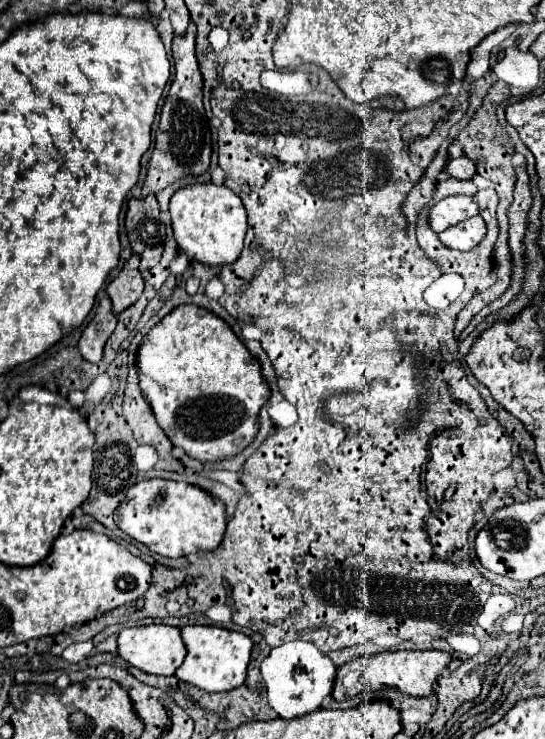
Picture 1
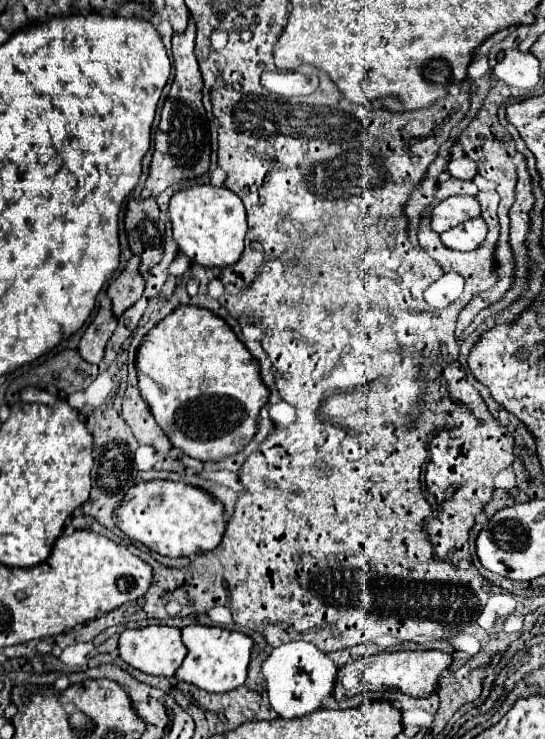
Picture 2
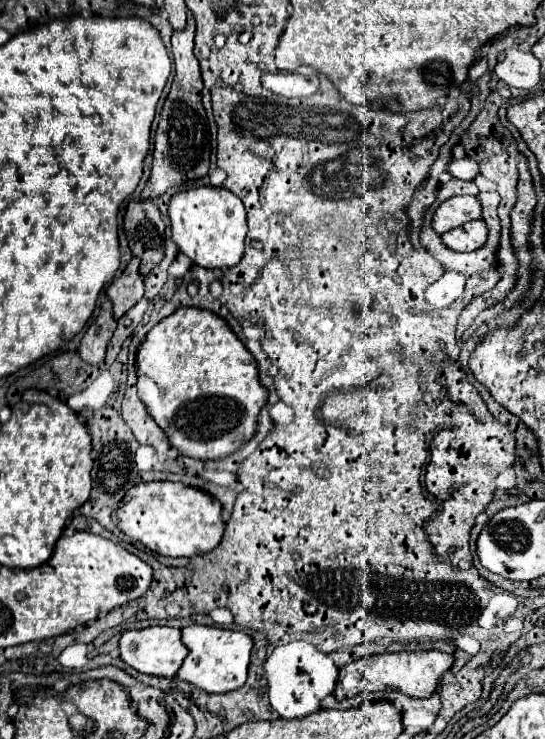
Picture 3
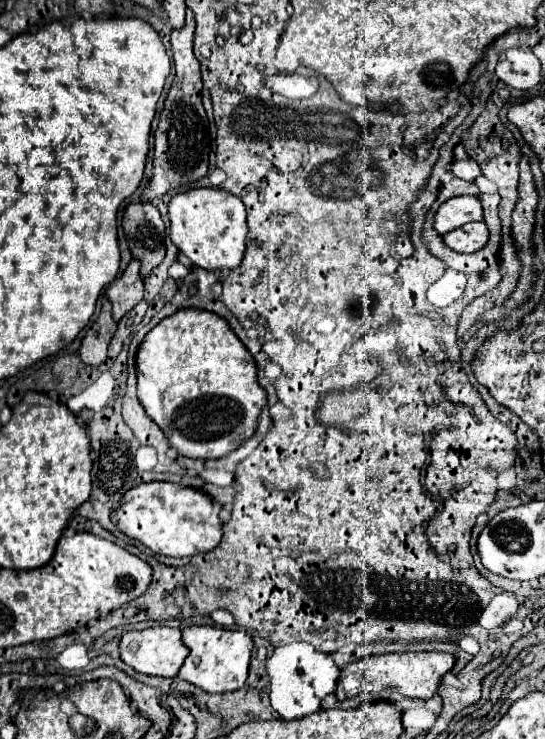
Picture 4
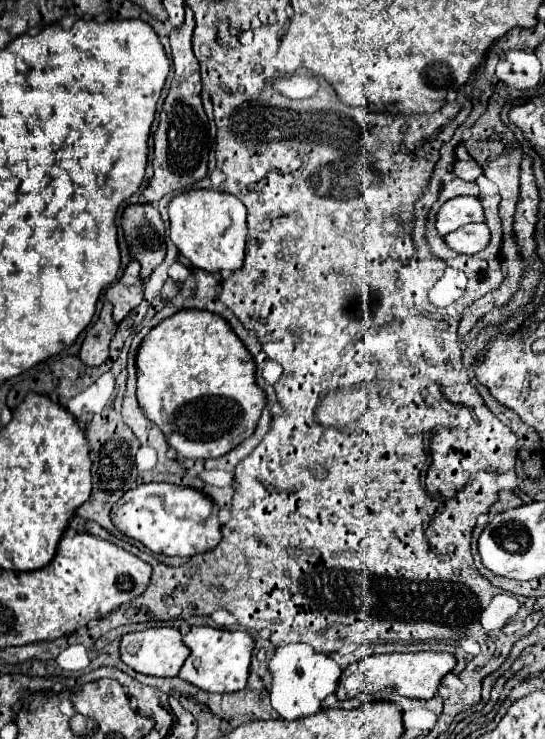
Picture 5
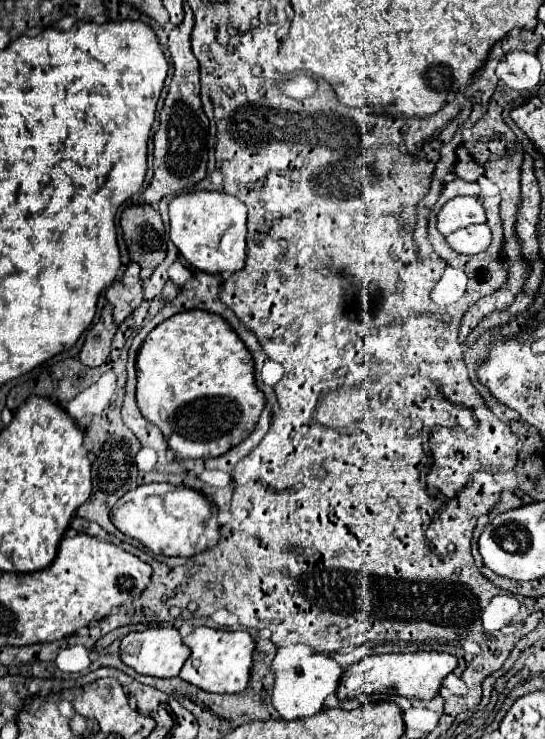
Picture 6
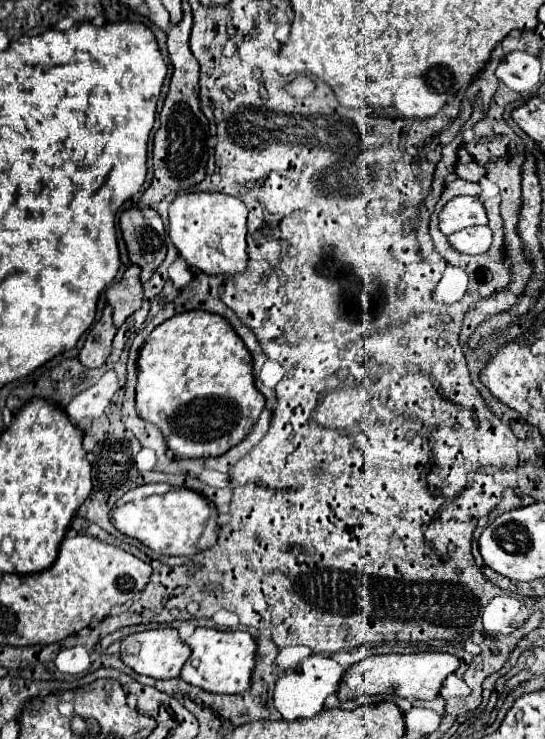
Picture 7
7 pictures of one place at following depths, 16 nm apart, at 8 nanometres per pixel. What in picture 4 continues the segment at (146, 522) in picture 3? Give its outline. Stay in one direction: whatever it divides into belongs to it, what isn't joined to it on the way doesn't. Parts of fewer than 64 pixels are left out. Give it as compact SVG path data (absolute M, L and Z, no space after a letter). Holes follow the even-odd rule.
M148 482L128 490L112 512L116 528L142 542L154 554L194 556L218 546L222 524L218 520L220 504L196 488L170 482Z

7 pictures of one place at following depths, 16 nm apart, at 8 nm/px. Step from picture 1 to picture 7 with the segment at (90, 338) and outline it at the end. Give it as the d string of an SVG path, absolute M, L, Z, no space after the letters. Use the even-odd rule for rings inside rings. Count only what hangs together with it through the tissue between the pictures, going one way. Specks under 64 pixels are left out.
M106 306L98 324L94 324L90 328L78 360L86 368L100 368L106 362L106 358L110 356L114 334L116 334L116 328L112 324L112 308Z

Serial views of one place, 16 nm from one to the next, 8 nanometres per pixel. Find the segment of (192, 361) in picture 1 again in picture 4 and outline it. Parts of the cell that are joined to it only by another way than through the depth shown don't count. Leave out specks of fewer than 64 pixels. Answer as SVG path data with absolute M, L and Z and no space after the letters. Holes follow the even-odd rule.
M184 308L164 318L154 326L138 348L138 400L148 418L152 418L170 446L186 458L222 458L248 440L258 424L260 412L266 406L266 392L256 380L256 362L228 322L214 312Z

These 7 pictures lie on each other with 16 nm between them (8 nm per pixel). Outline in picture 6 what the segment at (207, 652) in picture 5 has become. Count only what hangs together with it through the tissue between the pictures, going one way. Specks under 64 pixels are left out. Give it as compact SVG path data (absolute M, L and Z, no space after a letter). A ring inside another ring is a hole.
M194 628L194 632L188 638L184 638L184 644L190 646L192 654L180 670L182 680L206 692L216 692L216 694L236 694L248 688L254 664L254 648L256 648L254 638L248 632Z

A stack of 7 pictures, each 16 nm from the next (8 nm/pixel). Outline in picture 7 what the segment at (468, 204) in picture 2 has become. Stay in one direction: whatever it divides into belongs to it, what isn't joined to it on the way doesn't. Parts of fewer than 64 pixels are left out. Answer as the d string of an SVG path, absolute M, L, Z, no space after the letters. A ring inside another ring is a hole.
M458 196L450 200L440 212L440 232L446 236L456 234L470 226L486 226L488 216L482 202L474 196Z

